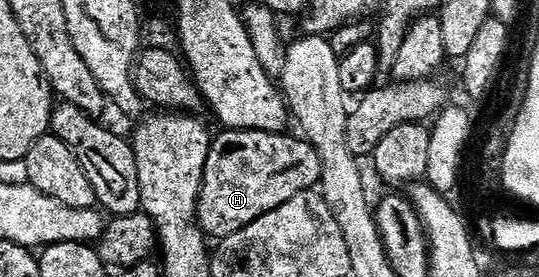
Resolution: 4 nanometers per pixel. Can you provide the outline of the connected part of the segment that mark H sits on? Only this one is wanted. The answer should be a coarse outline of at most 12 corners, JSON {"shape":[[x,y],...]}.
{"shape":[[222,131],[197,222],[220,242],[321,182],[304,138]]}

